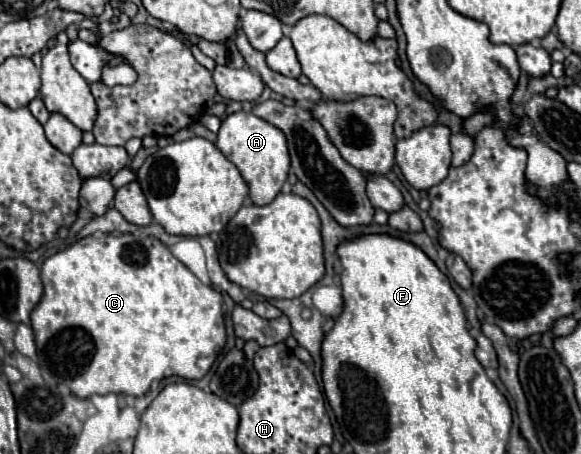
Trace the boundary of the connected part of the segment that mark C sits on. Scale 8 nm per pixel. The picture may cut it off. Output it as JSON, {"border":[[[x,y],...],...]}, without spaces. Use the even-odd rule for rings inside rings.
{"border":[[[92,234],[46,258],[40,272],[44,296],[30,316],[38,364],[44,380],[64,384],[78,398],[110,392],[142,396],[152,380],[166,376],[200,380],[226,344],[222,294],[198,280],[156,238]]]}

